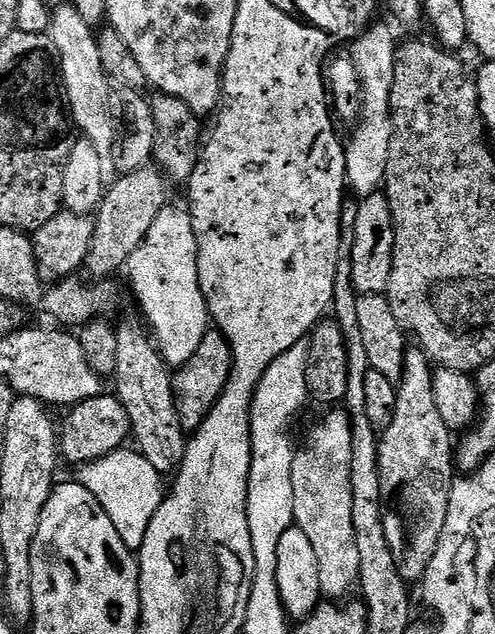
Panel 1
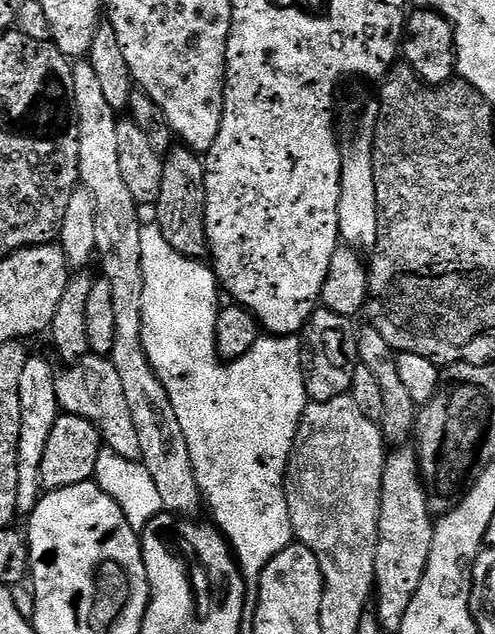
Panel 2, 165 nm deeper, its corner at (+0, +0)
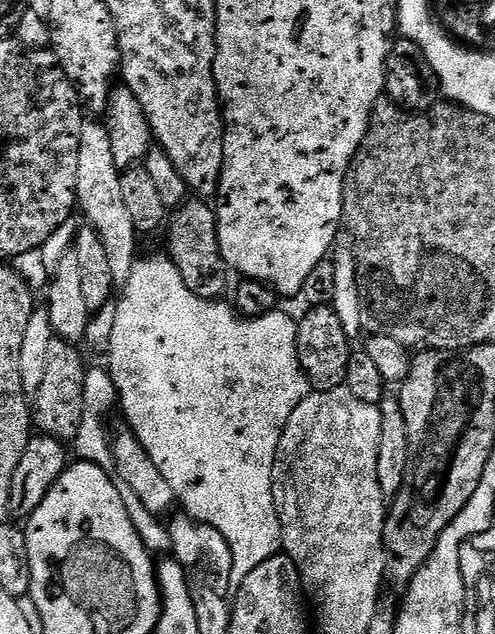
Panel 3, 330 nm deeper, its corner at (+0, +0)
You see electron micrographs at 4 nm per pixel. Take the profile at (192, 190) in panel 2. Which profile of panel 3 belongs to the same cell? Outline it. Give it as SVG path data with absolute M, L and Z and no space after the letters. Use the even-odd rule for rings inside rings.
M189 198L171 213L166 224L168 232L167 259L182 274L182 282L198 298L203 300L220 300L223 292L228 288L228 276L230 269L222 258L222 246L218 242L218 222L216 221L216 209L207 199Z

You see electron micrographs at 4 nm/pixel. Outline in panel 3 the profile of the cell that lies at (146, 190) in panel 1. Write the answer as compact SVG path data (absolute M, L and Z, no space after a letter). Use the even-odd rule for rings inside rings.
M59 338L50 342L50 355L46 358L46 375L42 378L42 386L34 393L34 424L45 436L53 436L55 440L75 441L78 426L82 426L84 413L84 387L88 368L84 364L84 356L75 343Z

